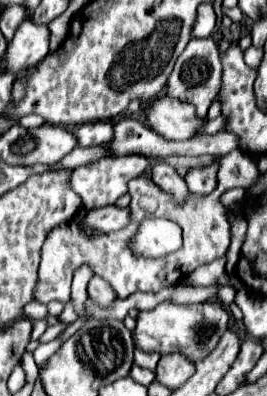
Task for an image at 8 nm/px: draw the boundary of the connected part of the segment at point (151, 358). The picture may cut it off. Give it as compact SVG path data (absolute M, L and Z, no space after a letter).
M138 348L134 350L134 364L142 366L142 368L148 368L148 370L156 372L156 364L158 364L158 360L160 360L160 356L158 356L156 352L148 354L148 352L138 352Z

